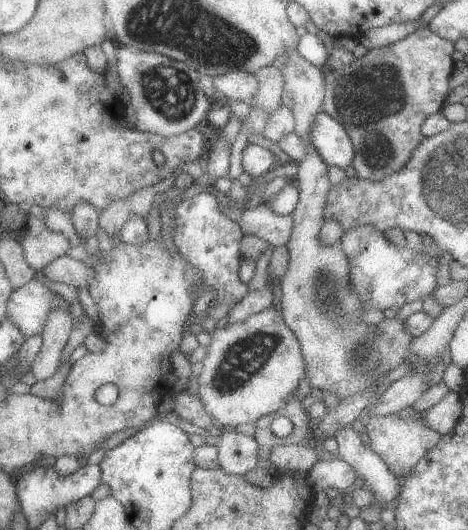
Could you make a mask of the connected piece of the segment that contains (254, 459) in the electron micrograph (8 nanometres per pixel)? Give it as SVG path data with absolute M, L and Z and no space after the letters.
M223 429L218 440L219 469L227 474L243 474L255 469L260 460L260 444L253 436Z

